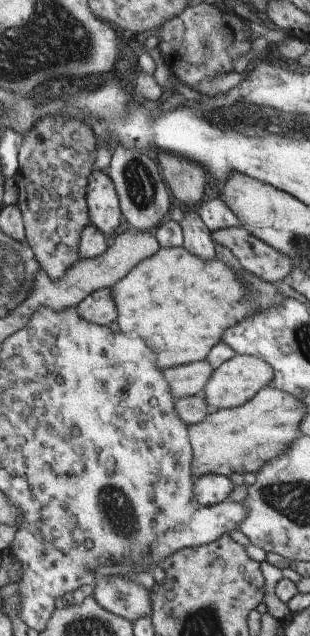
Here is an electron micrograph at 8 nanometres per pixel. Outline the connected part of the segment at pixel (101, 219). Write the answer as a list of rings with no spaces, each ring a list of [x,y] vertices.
[[[101,169],[89,173],[85,200],[90,224],[104,235],[112,233],[122,214],[112,180]]]

